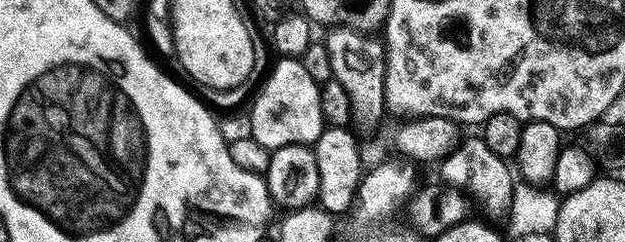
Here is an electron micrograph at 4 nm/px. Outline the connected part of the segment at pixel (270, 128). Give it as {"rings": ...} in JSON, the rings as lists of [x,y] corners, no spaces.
{"rings":[[[278,60],[260,82],[248,110],[254,139],[270,151],[288,145],[312,146],[319,139],[322,129],[326,128],[319,107],[320,90],[321,86],[311,79],[311,75],[307,75],[300,60]]]}

